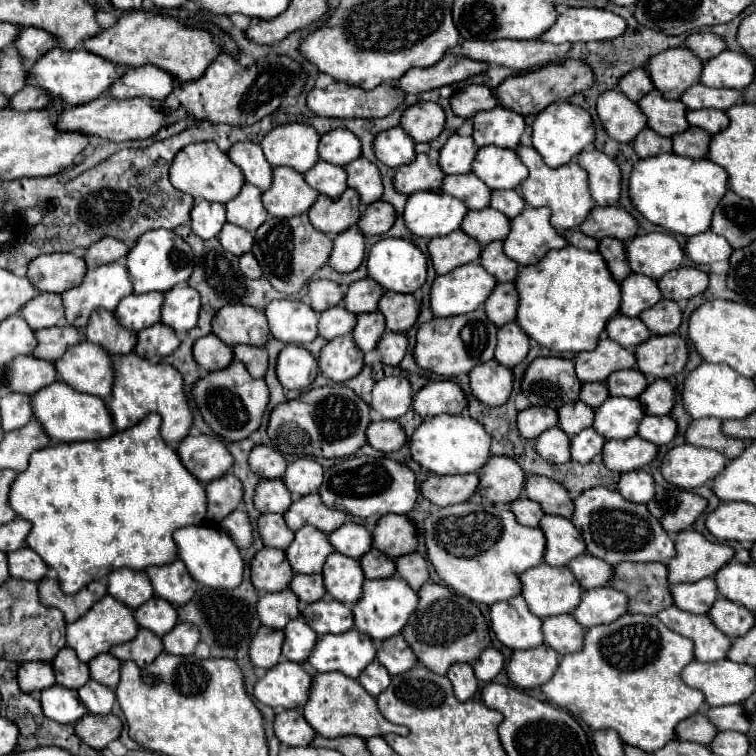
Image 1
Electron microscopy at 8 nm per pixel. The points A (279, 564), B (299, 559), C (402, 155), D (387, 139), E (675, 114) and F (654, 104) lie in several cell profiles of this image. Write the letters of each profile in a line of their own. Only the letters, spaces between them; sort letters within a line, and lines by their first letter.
A
B
C D
E F

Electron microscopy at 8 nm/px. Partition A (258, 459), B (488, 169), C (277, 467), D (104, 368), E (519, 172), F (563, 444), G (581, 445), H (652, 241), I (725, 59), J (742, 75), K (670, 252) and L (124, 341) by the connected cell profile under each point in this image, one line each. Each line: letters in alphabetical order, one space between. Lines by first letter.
A C
B E
D
F
G
H K
I J
L

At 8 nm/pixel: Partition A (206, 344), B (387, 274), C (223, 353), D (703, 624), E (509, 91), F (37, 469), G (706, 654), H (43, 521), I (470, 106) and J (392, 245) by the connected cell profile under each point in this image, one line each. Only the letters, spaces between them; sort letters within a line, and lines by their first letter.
A C
B J
D G
E
F H
I

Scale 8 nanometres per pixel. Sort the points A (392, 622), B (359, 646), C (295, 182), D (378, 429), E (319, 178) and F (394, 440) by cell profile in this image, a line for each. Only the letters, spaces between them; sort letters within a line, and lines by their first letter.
A
B
C
D F
E

